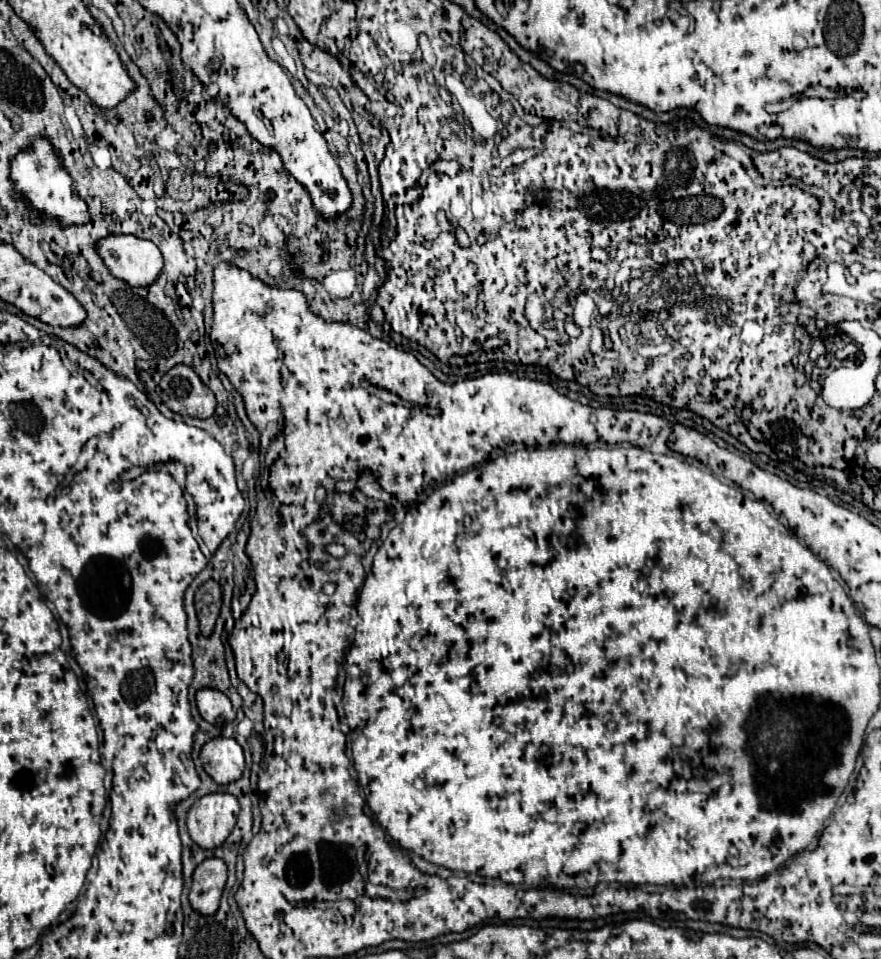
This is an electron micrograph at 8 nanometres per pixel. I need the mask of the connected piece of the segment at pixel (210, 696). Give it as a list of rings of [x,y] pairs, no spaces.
[[[217,689],[197,691],[197,709],[205,721],[219,729],[235,719],[235,711],[231,707],[229,697]]]

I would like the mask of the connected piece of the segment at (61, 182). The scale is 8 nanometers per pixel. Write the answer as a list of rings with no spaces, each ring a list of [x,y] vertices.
[[[47,139],[35,141],[31,149],[15,157],[15,161],[11,163],[11,179],[15,181],[15,189],[19,189],[19,193],[29,199],[31,207],[45,211],[45,215],[57,217],[59,221],[63,221],[63,225],[87,223],[87,205],[85,201],[79,201],[79,197],[75,197],[71,175],[61,167],[61,161]]]

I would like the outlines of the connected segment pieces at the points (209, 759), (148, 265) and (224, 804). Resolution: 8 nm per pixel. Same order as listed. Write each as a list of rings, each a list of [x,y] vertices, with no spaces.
[[[217,737],[209,741],[201,751],[201,761],[205,771],[219,785],[229,785],[237,781],[245,769],[243,749],[235,739]]]
[[[107,235],[99,239],[97,255],[113,277],[127,281],[133,287],[151,285],[163,267],[157,245],[135,235]]]
[[[209,793],[201,797],[187,815],[191,839],[203,849],[223,845],[237,823],[239,801],[229,793]]]

